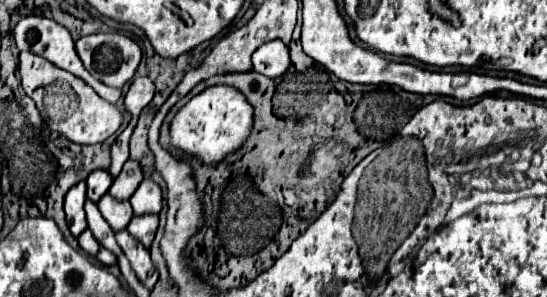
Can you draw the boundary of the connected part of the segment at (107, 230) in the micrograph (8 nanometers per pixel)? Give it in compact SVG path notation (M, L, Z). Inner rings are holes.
M85 201L85 213L87 213L89 229L91 229L93 237L99 241L99 245L103 245L105 249L109 249L115 255L123 255L123 251L115 243L113 229L107 225L107 221L103 219L103 215L99 213L99 209L97 209L97 205L93 201Z

